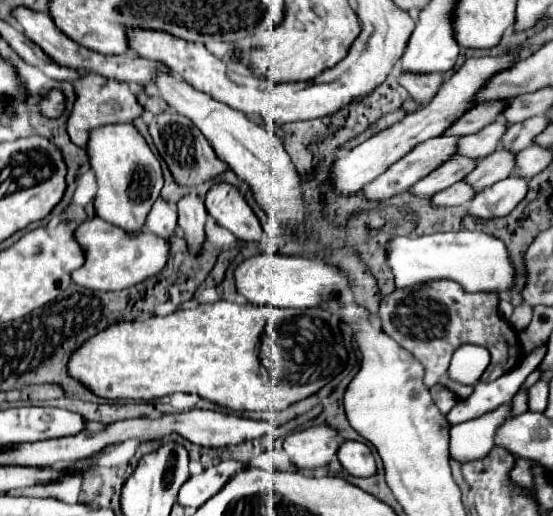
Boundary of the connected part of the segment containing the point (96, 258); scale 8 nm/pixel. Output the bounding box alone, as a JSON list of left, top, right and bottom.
[72,218,170,290]

